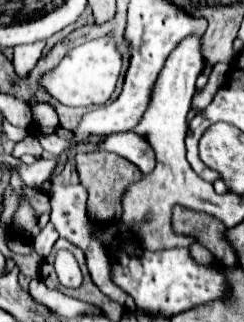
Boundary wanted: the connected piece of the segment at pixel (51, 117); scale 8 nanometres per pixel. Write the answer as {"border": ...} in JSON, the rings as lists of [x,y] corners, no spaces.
{"border":[[[35,105],[33,107],[33,119],[35,125],[55,125],[57,127],[57,113],[47,105]]]}

